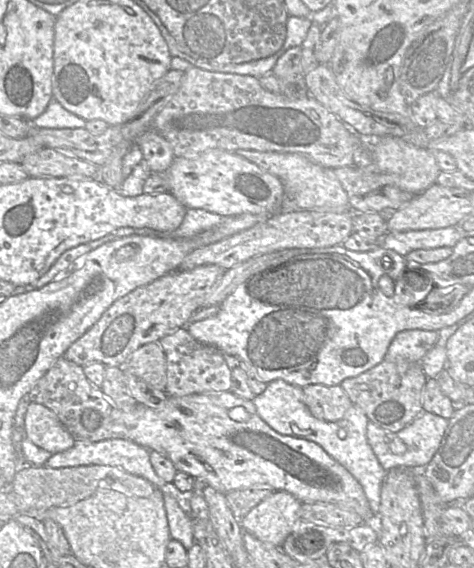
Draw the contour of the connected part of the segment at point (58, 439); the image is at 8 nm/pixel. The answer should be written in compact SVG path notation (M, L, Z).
M33 402L29 403L26 410L24 435L52 455L66 451L75 442L54 412L42 404Z

